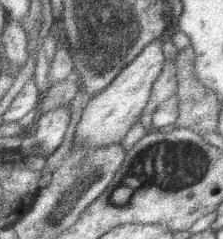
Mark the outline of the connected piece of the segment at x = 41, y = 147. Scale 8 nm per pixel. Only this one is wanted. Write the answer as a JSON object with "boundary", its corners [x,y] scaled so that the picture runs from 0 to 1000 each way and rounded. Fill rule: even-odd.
{"boundary":[[[318,439],[229,456],[166,515],[166,607],[148,607],[148,623],[166,623],[166,657],[220,657],[283,607],[300,540],[318,531]]]}

